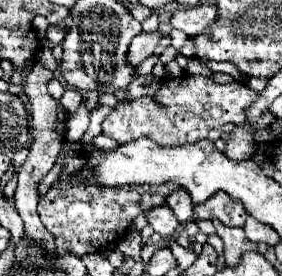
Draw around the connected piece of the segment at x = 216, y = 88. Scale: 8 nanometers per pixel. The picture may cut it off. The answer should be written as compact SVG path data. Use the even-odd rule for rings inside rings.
M181 75L175 79L165 79L155 97L117 103L115 111L103 121L103 135L119 143L129 143L139 137L153 139L159 145L197 143L199 139L205 139L215 127L227 123L243 125L245 107L249 107L257 97L259 95L253 89L239 81L219 85L203 75Z

